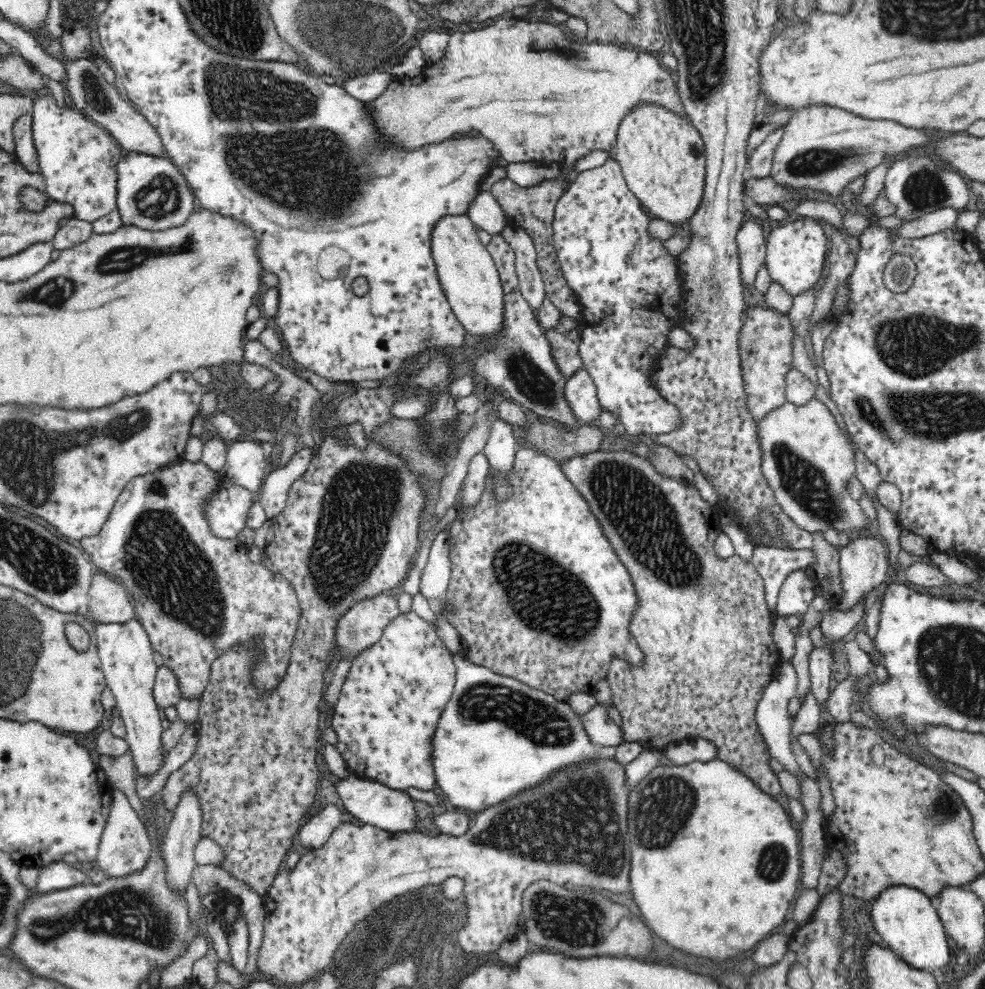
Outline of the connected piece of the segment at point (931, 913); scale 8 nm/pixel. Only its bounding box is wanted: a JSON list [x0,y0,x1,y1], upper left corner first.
[871,886,951,970]

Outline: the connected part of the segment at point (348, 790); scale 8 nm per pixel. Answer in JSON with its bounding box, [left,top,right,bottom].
[334,776,418,833]

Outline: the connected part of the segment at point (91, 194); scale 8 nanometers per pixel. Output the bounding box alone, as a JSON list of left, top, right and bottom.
[31,92,123,224]

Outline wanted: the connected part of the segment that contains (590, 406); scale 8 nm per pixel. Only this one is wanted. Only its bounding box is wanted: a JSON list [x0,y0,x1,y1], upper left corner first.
[564,368,602,425]

